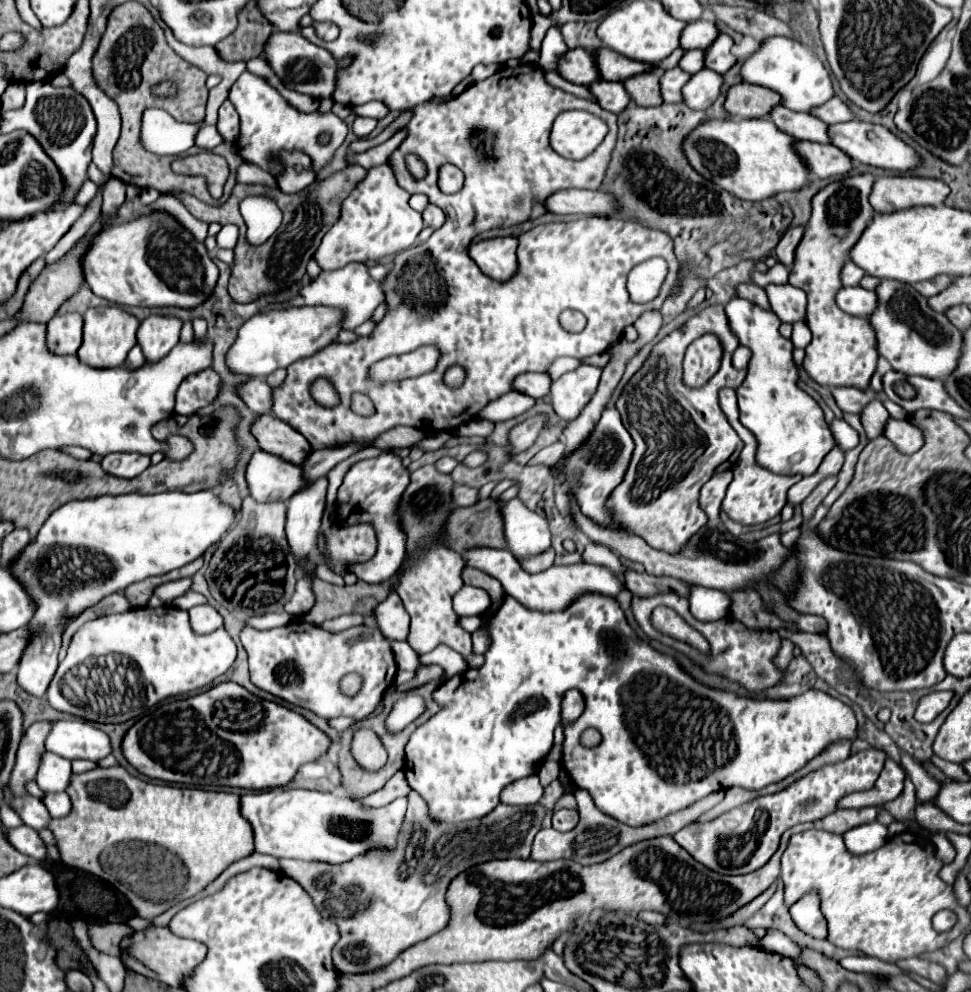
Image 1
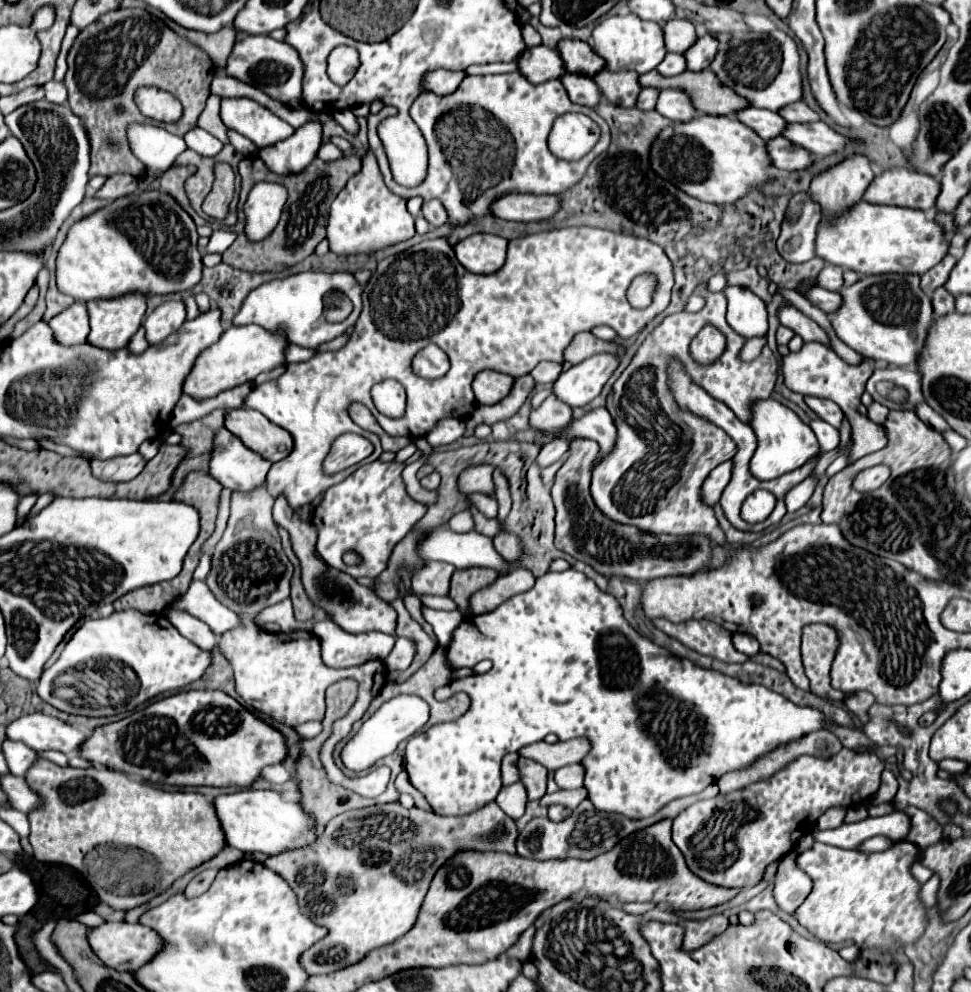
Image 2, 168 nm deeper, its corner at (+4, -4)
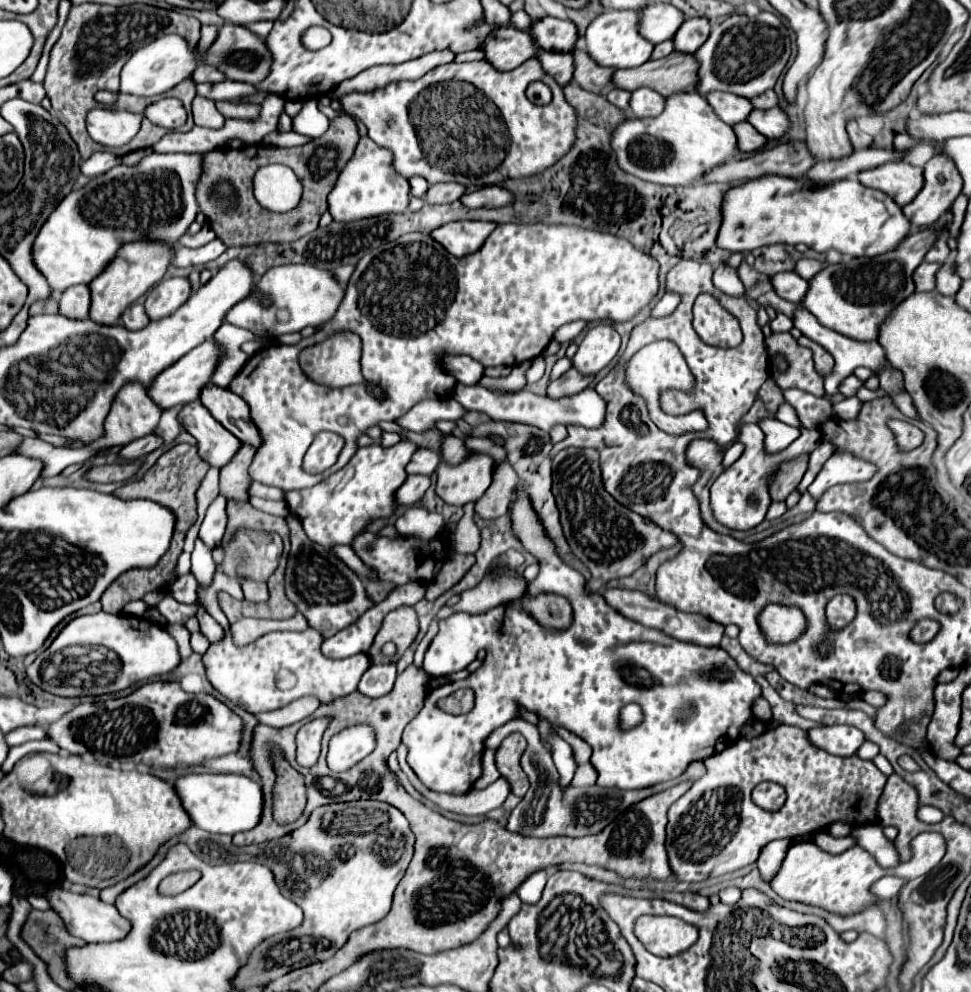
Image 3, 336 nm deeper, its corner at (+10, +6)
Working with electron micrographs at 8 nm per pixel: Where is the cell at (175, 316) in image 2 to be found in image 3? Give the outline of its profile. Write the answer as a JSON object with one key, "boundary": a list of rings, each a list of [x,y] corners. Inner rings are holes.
{"boundary":[[[168,278],[158,282],[146,298],[146,314],[150,320],[158,320],[162,316],[172,314],[178,310],[190,296],[192,284],[188,278]]]}

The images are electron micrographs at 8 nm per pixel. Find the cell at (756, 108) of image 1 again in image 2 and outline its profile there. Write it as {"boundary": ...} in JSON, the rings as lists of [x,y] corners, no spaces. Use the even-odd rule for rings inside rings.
{"boundary":[[[709,68],[700,72],[686,70],[670,78],[664,78],[658,70],[652,70],[640,76],[640,84],[644,88],[654,86],[662,90],[678,87],[692,96],[696,110],[702,114],[728,116],[750,106],[750,102],[744,96],[736,96],[736,92],[732,92],[732,88],[726,88]]]}

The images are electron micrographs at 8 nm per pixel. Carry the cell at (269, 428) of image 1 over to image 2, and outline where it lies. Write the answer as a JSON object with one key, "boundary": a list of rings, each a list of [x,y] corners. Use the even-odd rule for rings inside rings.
{"boundary":[[[238,408],[226,414],[226,428],[238,436],[250,450],[264,456],[266,460],[282,460],[286,458],[292,448],[292,436],[264,418],[260,412],[250,408]]]}

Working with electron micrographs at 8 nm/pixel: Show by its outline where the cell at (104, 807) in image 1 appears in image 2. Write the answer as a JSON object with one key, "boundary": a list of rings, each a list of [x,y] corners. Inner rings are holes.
{"boundary":[[[40,760],[36,768],[28,770],[26,782],[44,798],[44,806],[28,814],[30,844],[34,846],[36,860],[72,866],[86,876],[100,902],[112,906],[114,910],[128,912],[150,902],[156,898],[156,894],[166,892],[188,870],[194,870],[218,856],[226,846],[224,830],[220,818],[216,816],[216,806],[204,794],[166,791],[156,785],[150,786],[150,782],[136,774],[134,781],[128,780],[126,774],[108,770],[108,766],[98,762],[92,762],[88,770],[82,770],[70,766],[60,768],[50,760]],[[64,784],[70,784],[70,796],[66,800],[60,794]]]}

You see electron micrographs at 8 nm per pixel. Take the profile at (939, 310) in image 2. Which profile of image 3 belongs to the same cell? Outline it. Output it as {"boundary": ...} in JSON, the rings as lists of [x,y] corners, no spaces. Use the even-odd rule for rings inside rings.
{"boundary":[[[922,262],[916,270],[914,270],[914,286],[918,292],[928,292],[934,290],[934,274],[938,272],[940,264],[930,264],[930,262]]]}

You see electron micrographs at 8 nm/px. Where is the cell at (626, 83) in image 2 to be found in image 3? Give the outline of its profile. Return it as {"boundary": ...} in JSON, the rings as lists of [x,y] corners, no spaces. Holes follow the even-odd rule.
{"boundary":[[[574,50],[574,82],[588,92],[602,92],[614,74],[614,68],[598,66],[584,50]]]}

